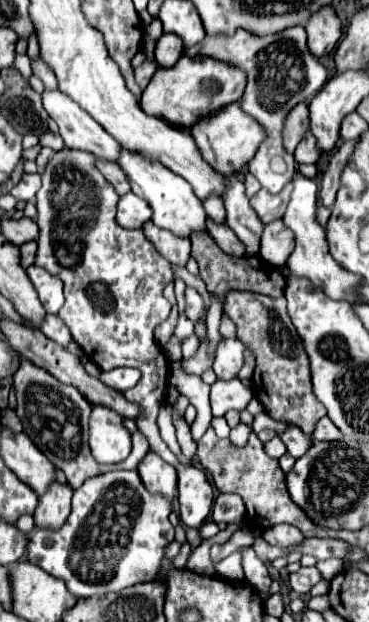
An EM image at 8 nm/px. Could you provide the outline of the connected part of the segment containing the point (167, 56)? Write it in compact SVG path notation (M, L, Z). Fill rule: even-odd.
M165 33L155 47L155 59L159 63L159 67L173 67L185 53L185 45L181 41L181 37L173 35L173 33Z

